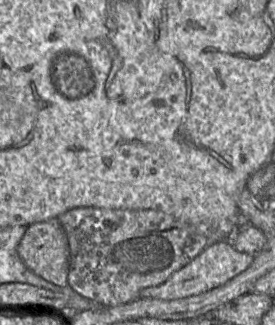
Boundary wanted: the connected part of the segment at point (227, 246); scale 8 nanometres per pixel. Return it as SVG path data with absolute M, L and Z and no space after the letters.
M231 240L216 242L205 248L184 267L174 272L162 284L143 289L139 298L174 300L204 293L224 285L230 279L245 271L253 262L254 257L254 255L237 251Z

